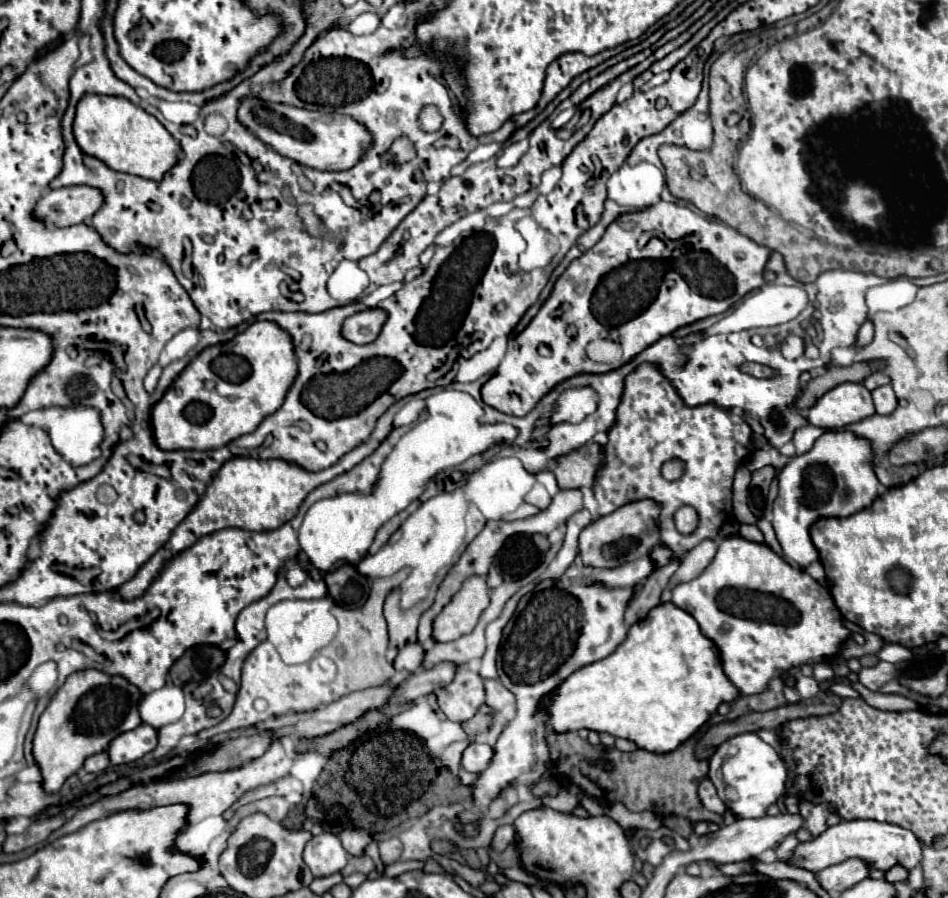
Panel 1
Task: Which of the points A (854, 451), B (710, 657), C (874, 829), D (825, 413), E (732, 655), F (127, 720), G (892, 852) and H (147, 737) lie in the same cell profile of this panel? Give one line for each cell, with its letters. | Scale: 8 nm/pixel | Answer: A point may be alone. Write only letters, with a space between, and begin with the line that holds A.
A
B
C G
D
E
F
H

